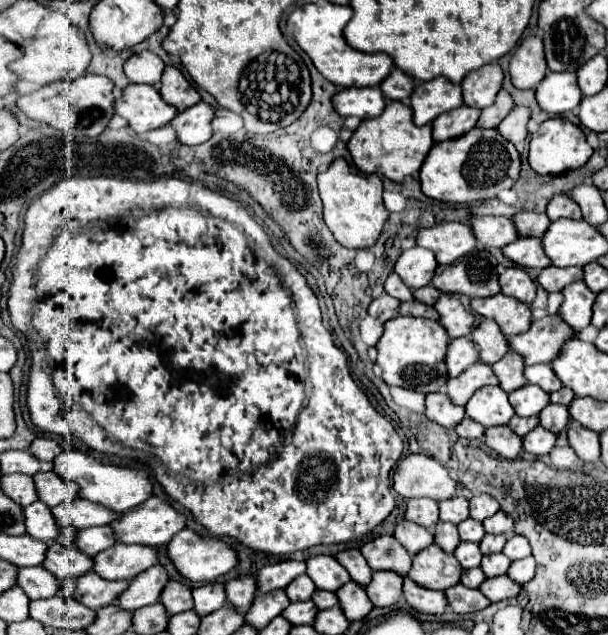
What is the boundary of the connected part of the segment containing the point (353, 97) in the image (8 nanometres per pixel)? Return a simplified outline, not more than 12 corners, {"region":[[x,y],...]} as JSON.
{"region":[[349,87],[331,97],[341,117],[377,117],[379,87]]}

